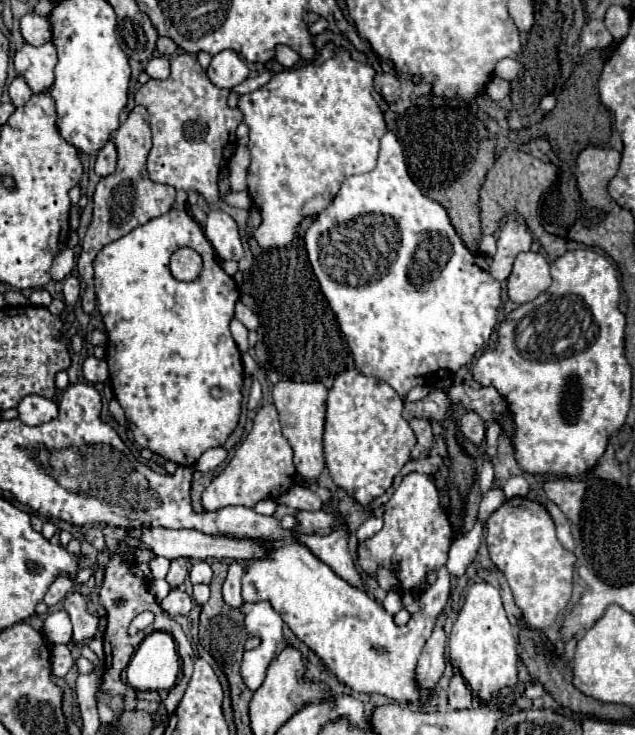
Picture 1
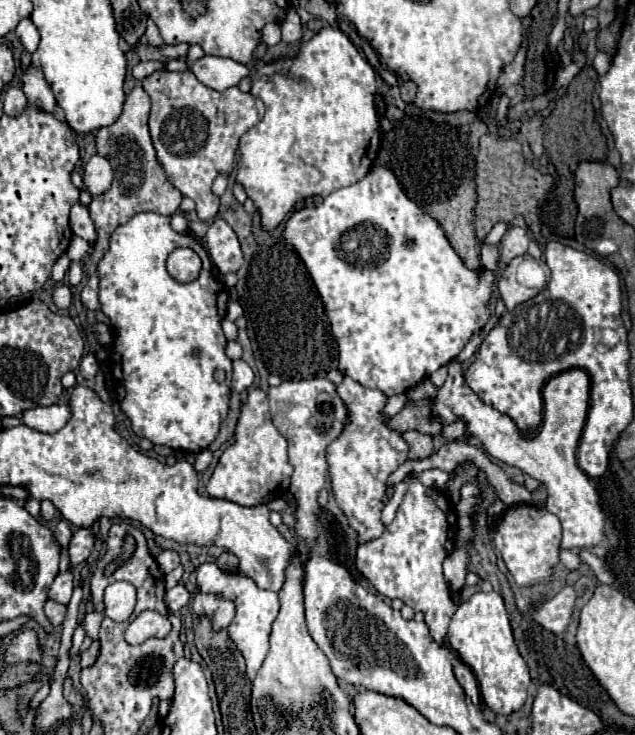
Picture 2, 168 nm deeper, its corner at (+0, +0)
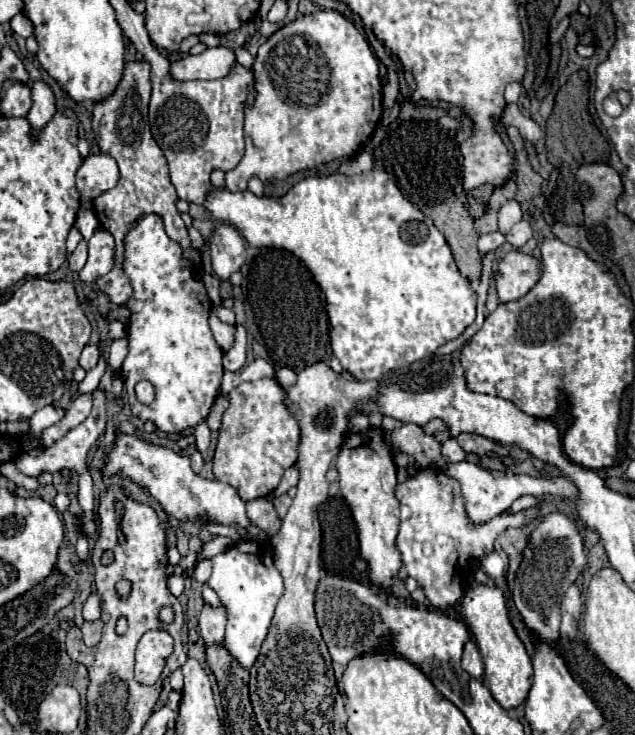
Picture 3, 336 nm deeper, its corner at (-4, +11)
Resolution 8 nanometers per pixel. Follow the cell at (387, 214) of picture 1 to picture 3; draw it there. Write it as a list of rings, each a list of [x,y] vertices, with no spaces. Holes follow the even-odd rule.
[[[370,170],[364,174],[354,174],[354,176],[346,176],[346,174],[330,174],[326,178],[320,176],[308,176],[300,182],[296,182],[282,198],[272,198],[272,196],[256,196],[250,190],[244,192],[230,192],[228,188],[216,188],[210,184],[208,192],[206,192],[206,200],[204,200],[204,208],[206,212],[222,222],[222,224],[232,224],[252,248],[278,248],[278,250],[286,250],[292,252],[294,256],[298,256],[304,266],[310,270],[310,274],[314,276],[314,282],[322,288],[324,296],[326,296],[326,312],[328,320],[330,320],[330,346],[334,356],[340,360],[342,368],[346,372],[350,372],[358,382],[366,382],[366,380],[378,380],[384,372],[402,368],[404,364],[412,364],[428,354],[434,354],[442,344],[446,344],[448,340],[458,338],[466,326],[470,326],[474,322],[476,316],[476,294],[470,288],[470,282],[458,272],[456,262],[452,258],[450,246],[444,240],[444,234],[432,224],[430,218],[426,218],[412,202],[408,202],[402,192],[398,190],[398,186],[390,180],[390,176],[386,172],[380,170]]]

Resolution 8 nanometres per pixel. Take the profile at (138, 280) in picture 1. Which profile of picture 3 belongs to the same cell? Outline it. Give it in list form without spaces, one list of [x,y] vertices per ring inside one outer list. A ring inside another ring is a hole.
[[[144,216],[128,232],[124,272],[132,280],[134,294],[126,304],[132,312],[128,322],[130,352],[120,374],[132,414],[142,422],[152,420],[158,430],[170,434],[194,428],[206,420],[224,374],[222,350],[208,326],[210,300],[204,286],[192,268],[180,264],[180,248],[176,248],[174,240],[168,240],[160,216]],[[140,380],[148,380],[156,388],[156,400],[150,406],[136,400],[134,386]]]

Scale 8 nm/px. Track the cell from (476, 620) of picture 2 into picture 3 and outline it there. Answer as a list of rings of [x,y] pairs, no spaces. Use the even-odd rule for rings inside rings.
[[[484,584],[468,590],[462,600],[462,616],[482,652],[484,684],[490,688],[492,696],[502,708],[510,710],[520,706],[530,692],[532,660],[508,620],[508,610],[506,610],[506,600],[502,590]]]

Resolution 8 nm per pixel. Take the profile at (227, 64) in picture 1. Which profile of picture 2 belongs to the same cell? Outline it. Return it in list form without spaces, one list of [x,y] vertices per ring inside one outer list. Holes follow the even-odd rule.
[[[204,55],[192,65],[192,73],[210,89],[224,91],[228,87],[234,87],[240,83],[240,79],[248,77],[248,67],[242,63],[236,63],[228,57],[212,57]]]

